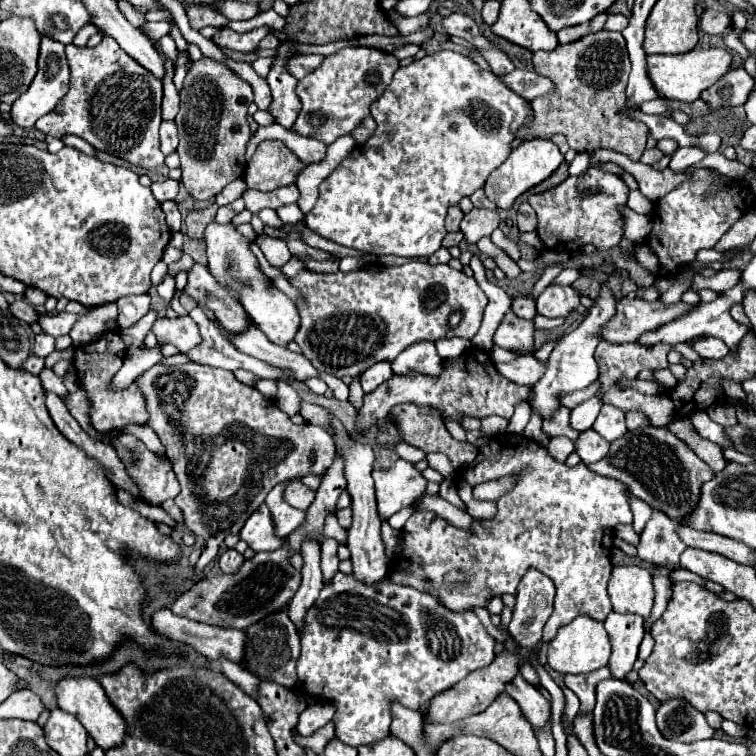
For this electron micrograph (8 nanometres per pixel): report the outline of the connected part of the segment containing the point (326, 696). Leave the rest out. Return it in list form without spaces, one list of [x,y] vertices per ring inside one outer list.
[[[338,572],[332,578],[332,582],[324,586],[324,590],[318,596],[318,602],[308,610],[308,614],[306,614],[306,628],[304,628],[304,634],[302,634],[300,642],[302,642],[302,654],[300,654],[300,660],[298,660],[298,684],[296,684],[296,688],[302,690],[302,692],[308,692],[316,700],[326,700],[326,702],[334,702],[336,704],[336,714],[334,714],[334,720],[336,720],[336,738],[340,738],[348,746],[372,744],[376,740],[386,738],[390,734],[388,732],[390,720],[392,720],[390,706],[392,706],[394,700],[400,702],[402,706],[410,708],[410,710],[418,710],[436,692],[442,692],[442,690],[450,688],[458,680],[466,678],[472,670],[488,666],[492,662],[492,658],[496,656],[494,654],[494,638],[486,632],[486,628],[482,626],[482,622],[478,620],[478,616],[474,612],[460,612],[460,614],[452,612],[452,610],[440,606],[434,596],[418,592],[418,590],[408,588],[408,586],[398,586],[398,584],[390,584],[390,582],[378,582],[376,586],[368,588],[362,582],[354,580],[352,574],[346,576],[342,572]]]

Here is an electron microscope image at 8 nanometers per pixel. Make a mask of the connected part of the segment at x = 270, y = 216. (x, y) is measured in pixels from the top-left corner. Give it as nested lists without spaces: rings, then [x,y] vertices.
[[[270,208],[260,210],[260,220],[262,220],[266,226],[272,226],[272,228],[276,228],[276,230],[280,230],[280,228],[284,226],[282,220],[278,218],[278,214],[276,214],[274,210],[270,210]]]

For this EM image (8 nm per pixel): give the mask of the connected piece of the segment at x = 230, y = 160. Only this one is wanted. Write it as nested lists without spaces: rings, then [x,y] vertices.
[[[202,58],[194,62],[184,78],[180,92],[180,112],[176,116],[180,146],[178,156],[182,162],[180,184],[196,200],[210,200],[220,194],[232,180],[240,178],[246,168],[246,144],[252,136],[246,120],[248,106],[252,104],[252,88],[240,80],[230,68]]]

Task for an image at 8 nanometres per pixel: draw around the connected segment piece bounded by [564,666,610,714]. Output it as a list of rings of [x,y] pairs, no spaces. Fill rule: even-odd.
[[[604,666],[604,668],[600,668],[600,670],[594,670],[592,674],[568,674],[568,676],[564,676],[564,682],[566,682],[566,688],[570,688],[576,696],[578,696],[578,700],[580,700],[580,710],[578,710],[578,714],[586,714],[586,712],[590,712],[592,708],[594,708],[594,702],[596,702],[596,684],[600,682],[600,680],[606,680],[606,678],[610,678],[610,670],[608,670],[608,666]]]

